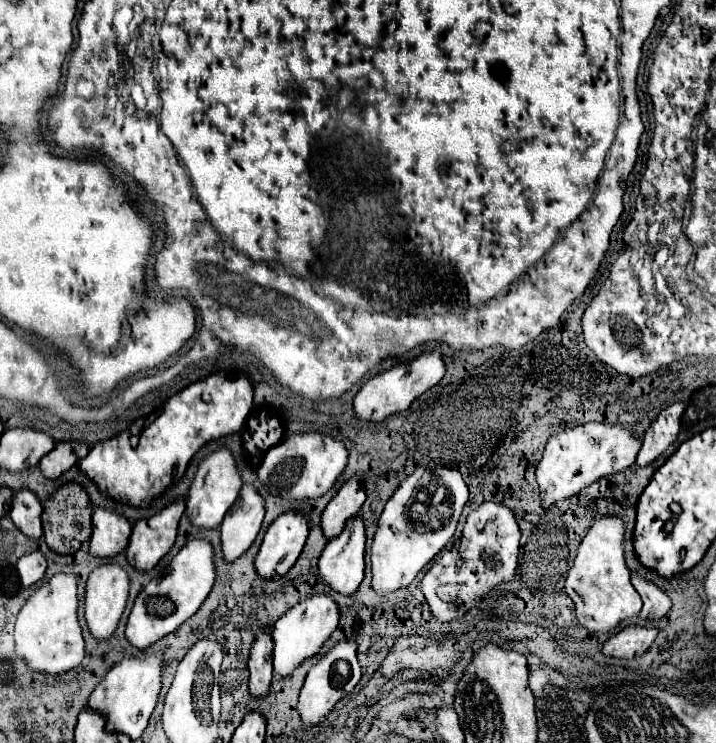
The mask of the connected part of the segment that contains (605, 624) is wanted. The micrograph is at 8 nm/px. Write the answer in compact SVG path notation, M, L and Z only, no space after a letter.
M611 515L595 521L579 545L575 563L565 581L565 593L575 603L577 621L589 633L609 633L621 621L637 617L641 611L641 597L631 585L623 553L623 521Z

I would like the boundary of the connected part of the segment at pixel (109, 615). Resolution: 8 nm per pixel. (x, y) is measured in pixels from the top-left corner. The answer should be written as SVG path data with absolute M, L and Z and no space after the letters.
M115 565L97 567L85 585L85 621L99 641L109 639L123 615L129 595L129 577Z

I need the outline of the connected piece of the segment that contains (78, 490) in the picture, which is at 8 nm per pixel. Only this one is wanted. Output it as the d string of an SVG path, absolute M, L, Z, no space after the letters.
M67 483L59 491L55 491L43 509L43 537L51 551L59 555L71 555L79 551L79 547L91 537L91 501L85 493L85 489L77 483Z

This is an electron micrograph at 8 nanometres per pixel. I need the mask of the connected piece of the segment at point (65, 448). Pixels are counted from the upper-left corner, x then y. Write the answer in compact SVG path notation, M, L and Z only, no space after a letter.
M59 443L59 445L55 445L55 449L51 453L47 453L41 459L39 467L41 467L43 477L47 477L47 479L59 479L75 463L77 463L77 457L73 453L73 445L71 443Z

